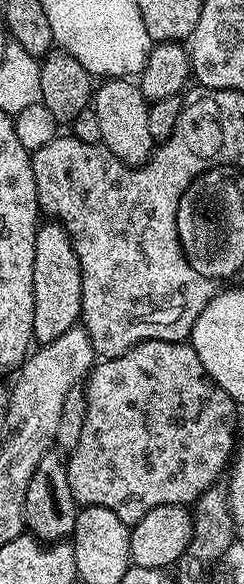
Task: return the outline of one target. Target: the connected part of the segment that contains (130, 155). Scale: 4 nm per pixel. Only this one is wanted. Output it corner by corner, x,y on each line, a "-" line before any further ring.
105,78
96,85
91,106
99,118
101,143
115,158
134,166
145,163
153,155
155,142
147,126
150,101
141,92
140,83
129,78

